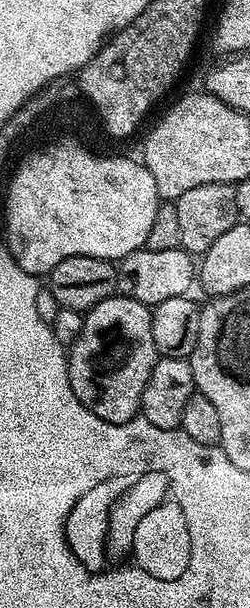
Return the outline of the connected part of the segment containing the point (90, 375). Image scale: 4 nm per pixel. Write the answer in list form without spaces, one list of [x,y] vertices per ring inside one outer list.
[[[122,293],[110,295],[84,314],[81,337],[77,337],[77,341],[70,344],[66,352],[69,381],[81,405],[85,405],[97,417],[110,423],[124,423],[140,414],[145,385],[149,381],[149,373],[153,373],[157,358],[152,329],[151,307]]]

